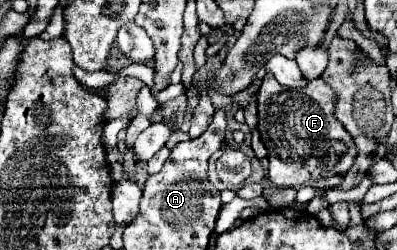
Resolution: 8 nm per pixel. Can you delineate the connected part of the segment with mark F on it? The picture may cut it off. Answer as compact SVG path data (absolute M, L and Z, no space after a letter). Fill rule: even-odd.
M265 74L261 88L257 92L257 110L259 110L259 134L269 150L269 180L275 186L303 186L313 180L341 176L351 170L357 158L357 146L351 134L335 118L335 92L321 80L315 78L299 90L281 86L273 74Z

